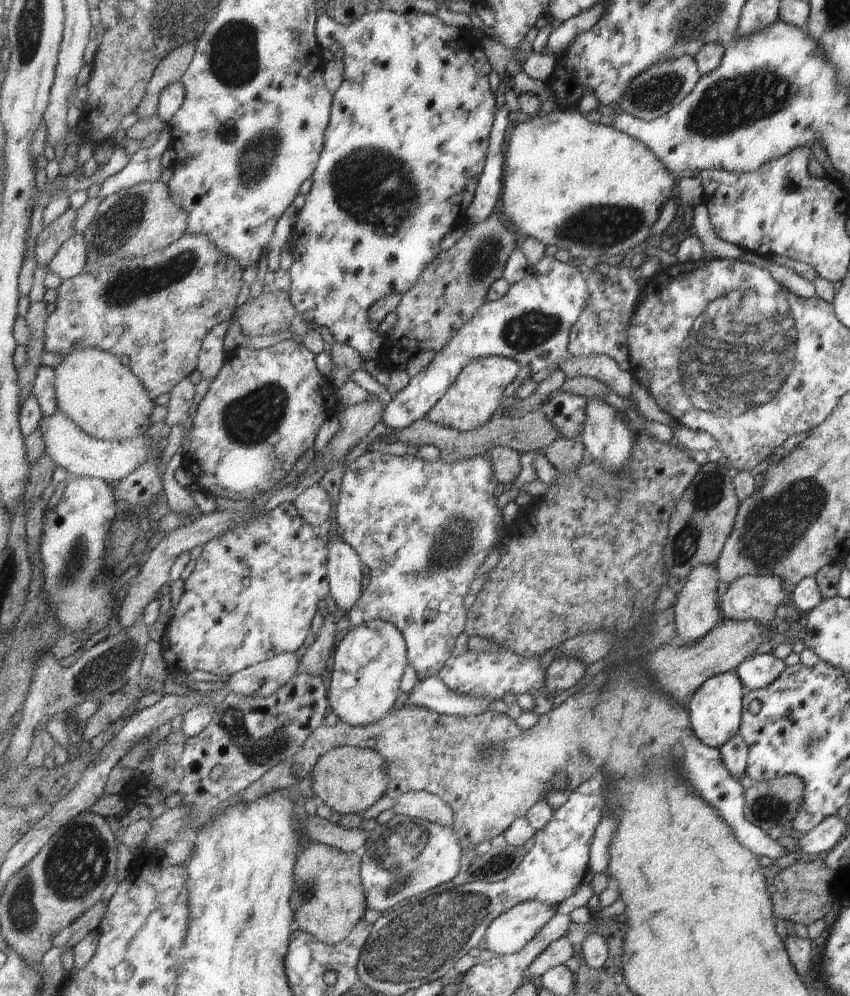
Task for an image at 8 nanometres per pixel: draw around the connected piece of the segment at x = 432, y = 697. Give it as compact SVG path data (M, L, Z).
M439 677L417 681L411 690L406 706L425 706L430 711L445 715L481 715L495 702L493 698L471 698L447 688Z

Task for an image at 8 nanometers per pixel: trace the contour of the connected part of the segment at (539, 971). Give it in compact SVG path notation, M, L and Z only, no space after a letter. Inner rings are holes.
M569 937L560 938L548 946L543 954L535 958L525 975L529 975L530 979L543 978L549 970L559 965L565 965L573 956L575 956L575 950L573 950L573 943Z

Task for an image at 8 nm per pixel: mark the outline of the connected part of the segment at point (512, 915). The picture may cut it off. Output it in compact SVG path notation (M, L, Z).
M539 901L524 902L504 912L487 929L487 949L497 955L510 955L523 950L543 927L558 913L557 906Z

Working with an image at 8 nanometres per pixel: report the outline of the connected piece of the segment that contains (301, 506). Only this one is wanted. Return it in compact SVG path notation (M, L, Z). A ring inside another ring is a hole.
M319 483L306 488L295 500L295 506L303 518L316 529L329 520L331 512L331 495L323 490Z

